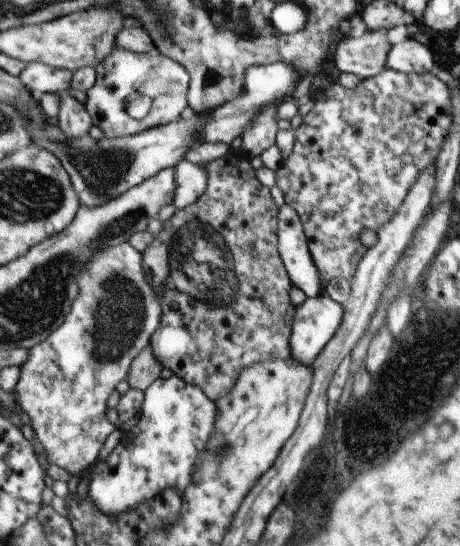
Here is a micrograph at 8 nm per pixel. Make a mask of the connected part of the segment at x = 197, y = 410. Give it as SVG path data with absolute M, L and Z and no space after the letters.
M172 375L168 379L156 379L145 391L143 405L139 410L138 422L134 424L134 427L125 431L122 434L121 441L118 443L116 448L112 451L112 453L107 457L104 462L100 462L97 464L96 468L92 471L92 481L90 482L88 496L97 504L97 507L108 513L109 515L119 515L131 508L134 508L138 503L142 503L145 500L153 499L156 495L159 495L162 491L166 491L171 489L172 487L176 487L181 494L181 497L185 498L185 488L191 483L191 474L197 465L197 456L201 455L201 452L204 450L204 447L207 447L207 440L211 439L211 432L214 428L215 420L218 416L218 409L216 408L216 403L211 399L211 397L207 396L207 393L203 391L199 386L188 384L183 378Z

